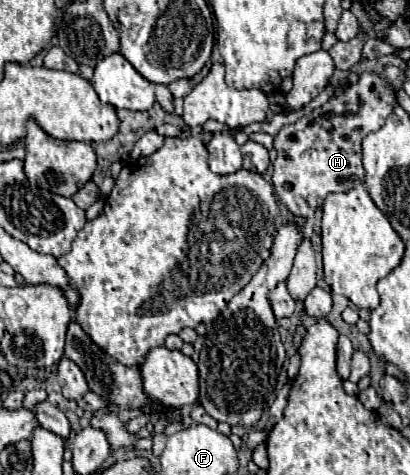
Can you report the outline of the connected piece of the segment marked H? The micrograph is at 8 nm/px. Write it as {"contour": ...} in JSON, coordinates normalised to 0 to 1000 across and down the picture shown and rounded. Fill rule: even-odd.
{"contour":[[[885,149],[880,166],[856,179],[832,204],[802,208],[788,225],[759,234],[759,246],[734,246],[715,263],[695,263],[676,288],[671,288],[671,318],[676,331],[666,339],[666,389],[680,423],[720,453],[734,461],[763,457],[768,440],[778,440],[802,406],[817,402],[851,402],[866,389],[876,389],[890,373],[885,347],[880,347],[880,297],[895,288],[905,276],[920,276],[949,238],[959,234],[959,183],[920,154]]]}

